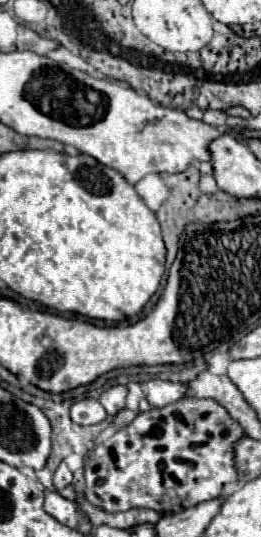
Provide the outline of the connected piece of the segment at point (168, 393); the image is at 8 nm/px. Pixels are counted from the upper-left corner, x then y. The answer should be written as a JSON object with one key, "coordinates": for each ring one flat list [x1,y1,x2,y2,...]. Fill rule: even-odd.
{"coordinates":[[145,381,141,383,141,389,151,407,165,407,187,395,185,383,171,383,171,381]]}

